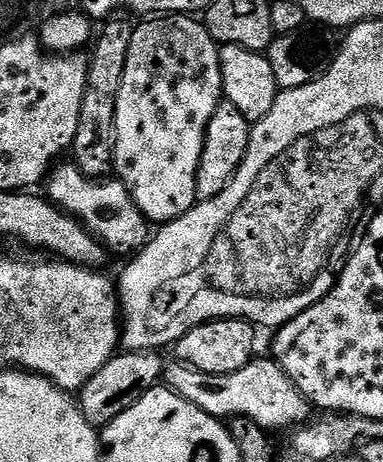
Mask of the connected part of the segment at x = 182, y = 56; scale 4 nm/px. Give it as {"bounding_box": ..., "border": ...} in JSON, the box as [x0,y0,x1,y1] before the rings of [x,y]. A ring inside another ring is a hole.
{"bounding_box":[113,22,224,226],"border":[[[143,22],[140,28],[136,27],[131,34],[129,42],[129,54],[125,58],[125,74],[121,78],[121,90],[117,94],[117,114],[115,115],[115,159],[113,172],[120,184],[126,188],[131,200],[143,219],[155,226],[162,226],[177,220],[191,208],[197,201],[197,174],[201,162],[201,150],[205,146],[205,130],[209,126],[209,118],[217,110],[217,106],[224,99],[223,83],[221,82],[221,62],[219,61],[220,45],[216,44],[206,27],[186,28],[183,24],[151,24],[155,22]]]}

